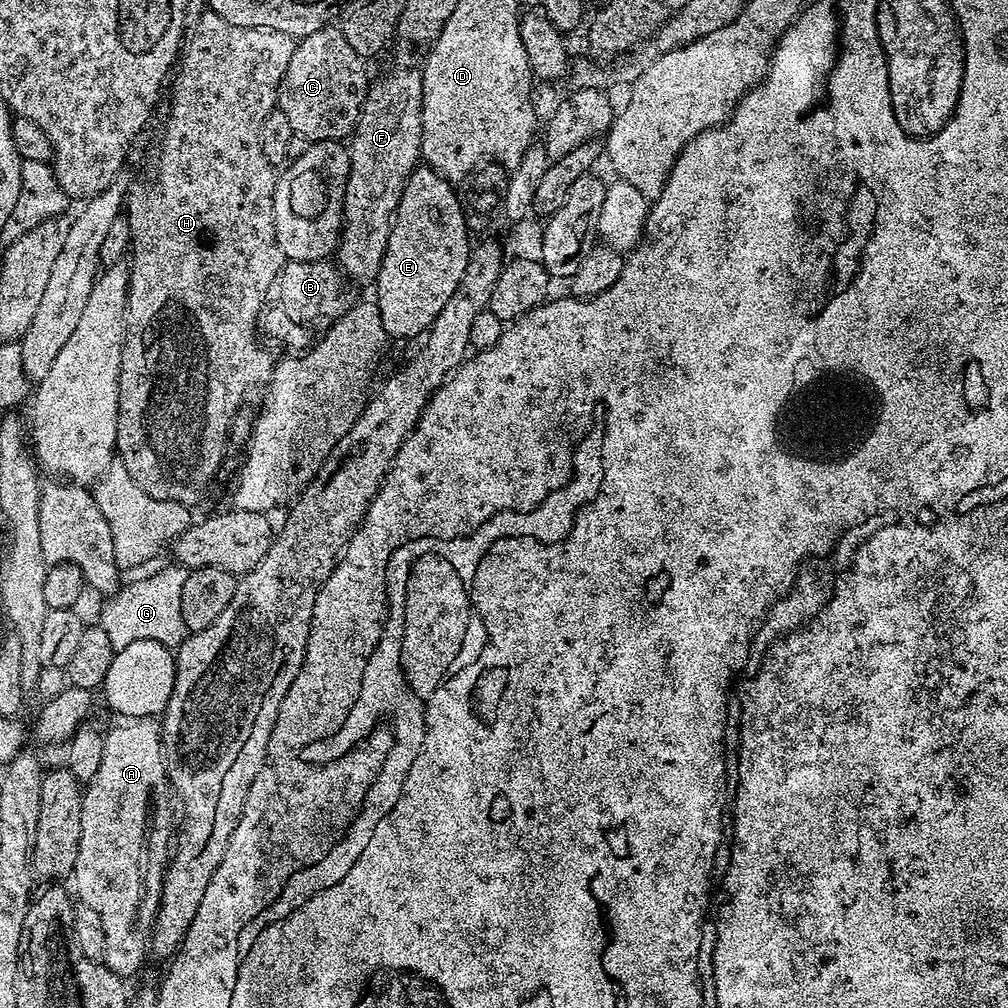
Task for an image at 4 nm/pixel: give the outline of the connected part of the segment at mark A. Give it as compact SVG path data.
M140 718L135 722L124 722L121 728L107 729L104 745L102 746L102 763L98 765L98 774L94 774L92 779L87 781L82 792L82 838L78 842L78 858L76 859L76 870L74 881L76 880L76 892L79 903L90 906L102 918L102 931L106 934L106 950L104 951L103 963L115 976L129 978L144 962L149 955L148 943L152 937L152 923L156 921L156 915L160 909L160 895L162 894L162 882L164 881L164 871L168 869L170 853L174 847L174 816L168 813L166 805L160 801L160 795L166 792L166 761L164 759L164 748L160 744L160 725L155 719Z

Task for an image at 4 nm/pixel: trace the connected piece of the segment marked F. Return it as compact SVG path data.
M400 64L397 68L389 70L385 76L380 76L371 81L368 97L364 99L364 105L360 111L360 117L356 123L356 130L350 137L350 155L352 161L350 162L350 174L346 182L346 190L344 191L344 224L340 227L340 243L336 245L334 253L334 260L342 269L345 277L357 280L360 284L368 284L368 286L375 285L376 275L380 269L382 258L386 254L386 242L390 242L390 230L392 229L392 219L396 216L398 210L398 202L404 193L406 182L410 178L410 174L421 163L422 157L420 155L420 147L422 146L422 80L424 78L423 71L419 67L411 68L408 64Z

